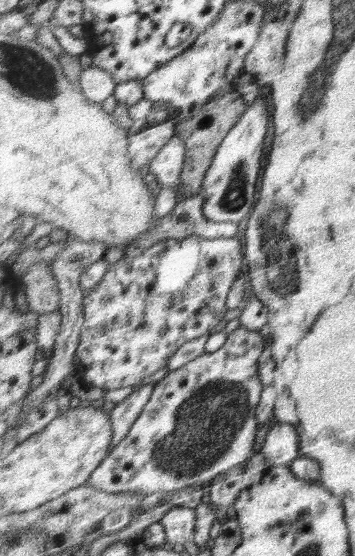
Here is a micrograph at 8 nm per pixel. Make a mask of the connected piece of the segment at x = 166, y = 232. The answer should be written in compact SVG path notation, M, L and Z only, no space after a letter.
M202 192L199 194L191 194L191 196L182 196L182 199L180 199L172 214L162 217L156 228L150 232L145 232L135 245L126 249L126 254L124 255L125 260L138 258L138 256L144 254L146 250L154 247L156 244L162 242L162 240L168 241L172 238L186 238L187 236L192 236L194 234L210 239L237 237L238 234L240 234L240 224L238 222L216 222L210 220L205 215L205 199Z

